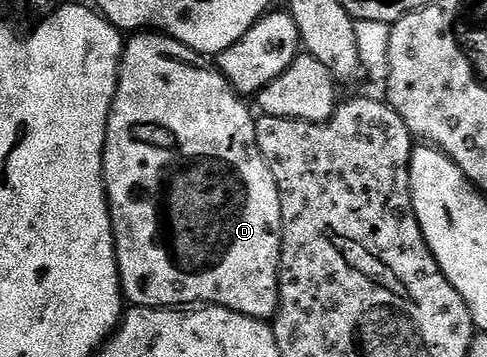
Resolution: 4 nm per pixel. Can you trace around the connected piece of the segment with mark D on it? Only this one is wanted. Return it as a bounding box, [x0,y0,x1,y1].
[103,33,283,320]

